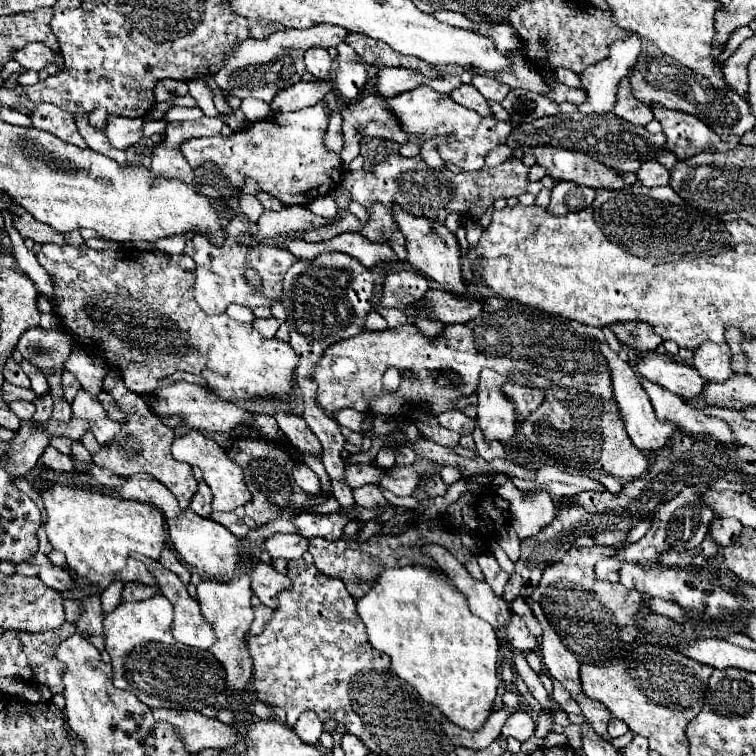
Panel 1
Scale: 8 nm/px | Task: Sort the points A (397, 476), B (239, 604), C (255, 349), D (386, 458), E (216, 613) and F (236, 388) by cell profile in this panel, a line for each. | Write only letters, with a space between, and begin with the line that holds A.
A
B E
C F
D

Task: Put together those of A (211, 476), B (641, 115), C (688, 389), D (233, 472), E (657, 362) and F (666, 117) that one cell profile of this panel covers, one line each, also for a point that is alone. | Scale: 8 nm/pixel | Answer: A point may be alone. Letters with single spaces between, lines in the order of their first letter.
A D
B
C E
F

